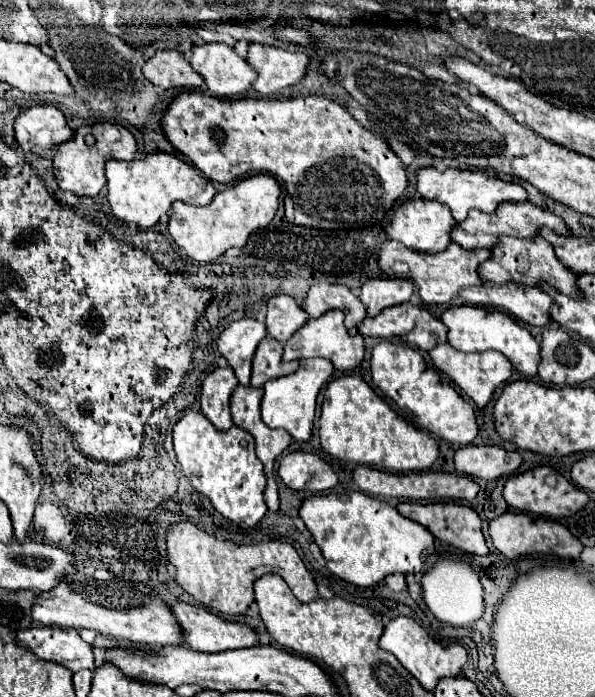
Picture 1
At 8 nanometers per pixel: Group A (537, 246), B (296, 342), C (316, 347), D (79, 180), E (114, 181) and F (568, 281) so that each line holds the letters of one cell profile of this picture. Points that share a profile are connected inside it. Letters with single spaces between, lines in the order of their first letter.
A F
B C
D
E

